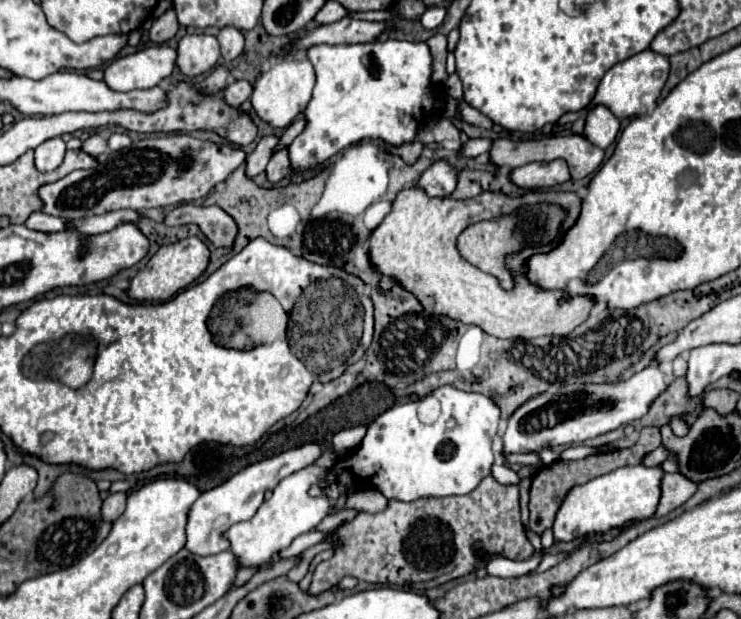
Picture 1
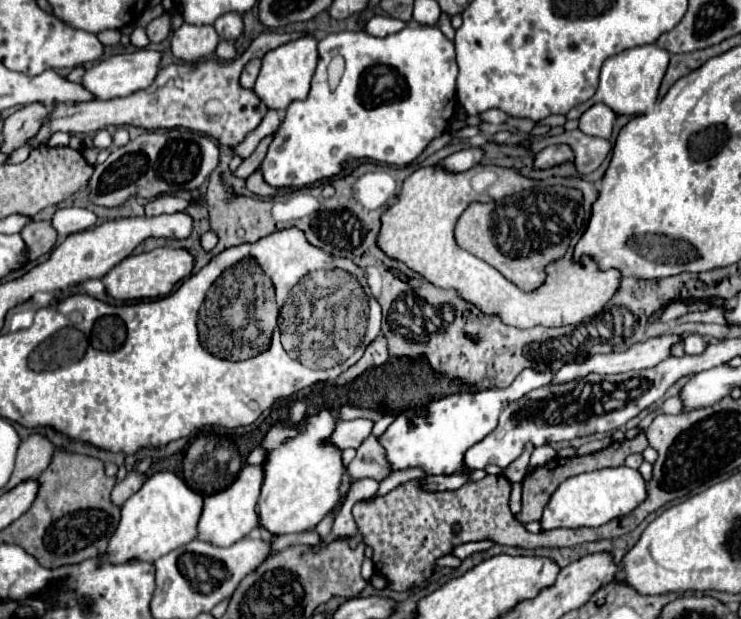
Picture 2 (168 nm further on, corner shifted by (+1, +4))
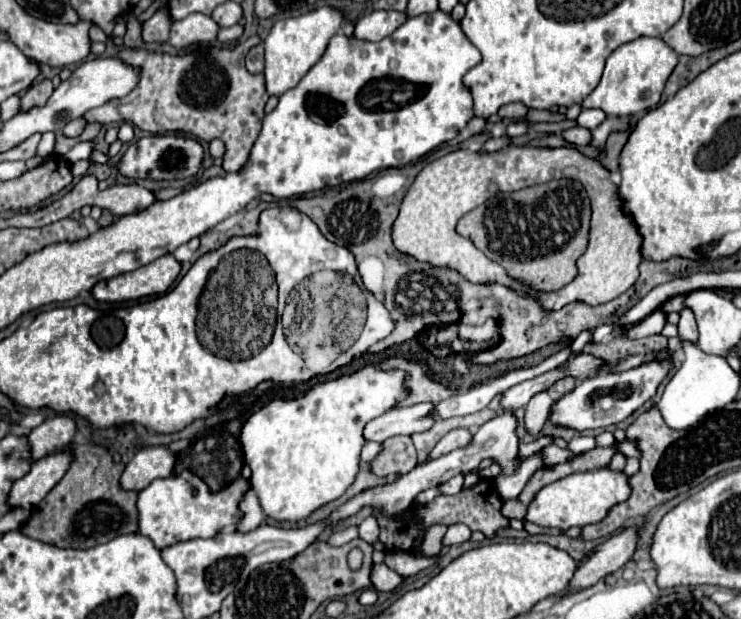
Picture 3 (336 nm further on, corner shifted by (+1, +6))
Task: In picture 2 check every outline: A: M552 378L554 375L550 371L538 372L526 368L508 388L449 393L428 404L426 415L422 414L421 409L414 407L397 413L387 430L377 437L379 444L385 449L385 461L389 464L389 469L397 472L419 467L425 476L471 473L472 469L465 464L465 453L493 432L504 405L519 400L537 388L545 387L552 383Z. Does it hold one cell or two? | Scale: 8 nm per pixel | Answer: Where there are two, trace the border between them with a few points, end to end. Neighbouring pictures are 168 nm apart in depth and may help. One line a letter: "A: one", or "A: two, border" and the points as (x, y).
A: one

